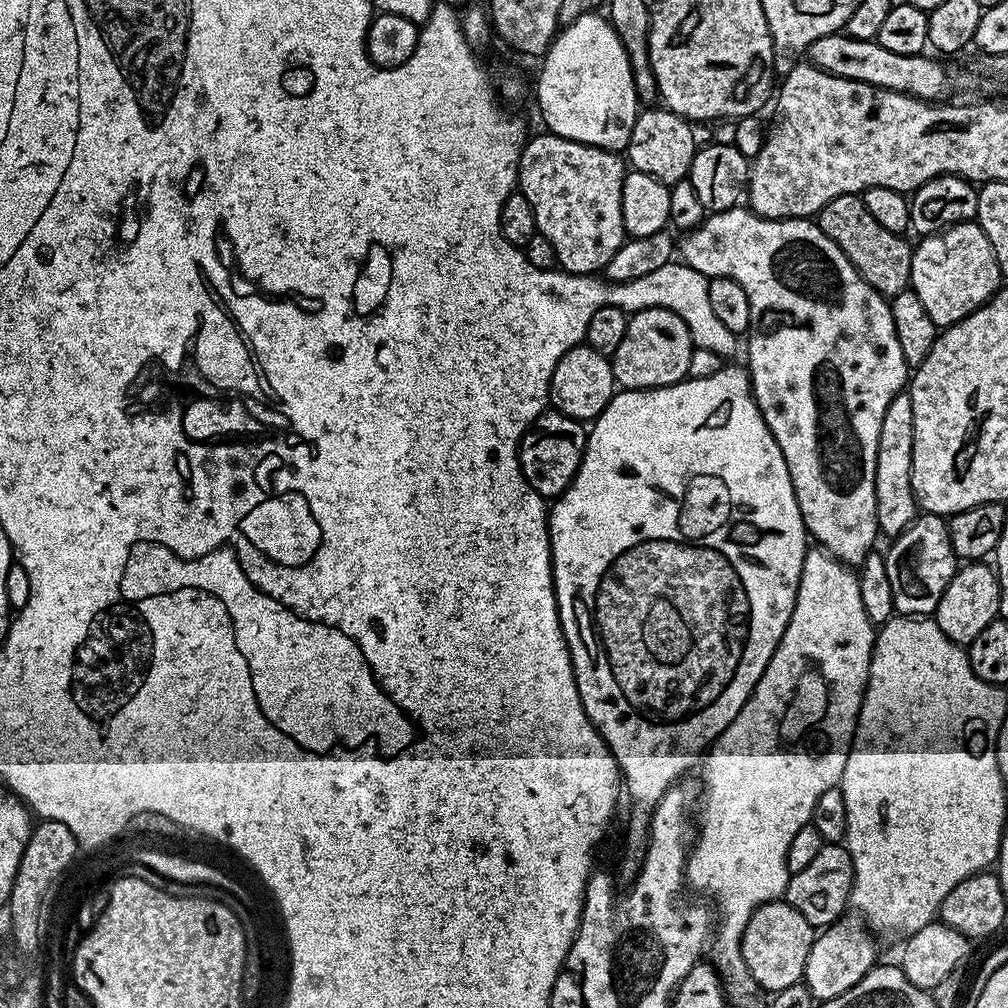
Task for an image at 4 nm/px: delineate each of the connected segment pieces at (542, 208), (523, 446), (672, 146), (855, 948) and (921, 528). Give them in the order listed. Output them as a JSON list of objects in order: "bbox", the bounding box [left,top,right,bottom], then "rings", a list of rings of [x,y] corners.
[{"bbox":[518,130,626,274],"rings":[[[547,130],[541,131],[541,136],[536,136],[527,141],[523,150],[520,151],[520,179],[518,181],[518,192],[526,198],[526,202],[530,202],[530,210],[534,210],[534,222],[539,235],[550,238],[550,246],[554,246],[556,251],[557,265],[564,272],[574,272],[577,274],[596,274],[604,269],[610,262],[610,258],[614,258],[614,254],[618,254],[618,250],[625,242],[626,233],[624,231],[624,222],[622,216],[622,188],[624,186],[624,178],[626,175],[626,160],[623,155],[615,152],[607,152],[604,148],[595,148],[589,144],[582,142],[574,142],[570,138],[562,138],[555,136],[553,132]]]},{"bbox":[520,410,587,500],"rings":[[[555,410],[545,411],[525,432],[520,443],[520,468],[536,493],[552,500],[568,488],[584,460],[587,433],[581,421],[570,419]]]},{"bbox":[626,107,698,186],"rings":[[[659,107],[652,108],[649,112],[641,111],[637,115],[632,131],[632,141],[628,143],[626,149],[626,160],[635,171],[645,172],[664,184],[675,186],[680,179],[683,181],[687,177],[688,171],[692,169],[692,160],[698,151],[698,143],[696,144],[696,136],[692,133],[693,125],[689,121],[676,112],[668,111],[667,107]]]},{"bbox":[803,917,876,1001],"rings":[[[841,917],[821,931],[813,942],[810,955],[806,960],[803,983],[815,1001],[833,1000],[856,985],[875,967],[876,944],[873,933],[865,927],[859,917]]]},{"bbox":[883,511,958,618],"rings":[[[921,511],[916,519],[908,525],[908,529],[891,541],[888,552],[883,553],[886,562],[886,574],[890,578],[890,590],[894,594],[896,612],[917,618],[927,617],[935,613],[942,594],[946,594],[946,586],[950,586],[950,578],[954,578],[958,567],[958,557],[954,554],[954,546],[950,546],[950,530],[945,517],[936,516],[932,512]]]}]

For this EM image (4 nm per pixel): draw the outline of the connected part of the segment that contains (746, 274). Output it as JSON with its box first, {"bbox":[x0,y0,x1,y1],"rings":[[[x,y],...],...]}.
{"bbox":[678,206,910,570],"rings":[[[737,206],[727,208],[724,212],[713,212],[685,240],[678,244],[678,252],[683,263],[698,270],[703,276],[725,276],[734,278],[742,290],[746,290],[746,298],[750,298],[750,331],[748,339],[748,377],[752,380],[752,397],[756,400],[758,410],[770,430],[774,434],[774,442],[778,442],[778,450],[782,450],[782,458],[786,458],[786,466],[790,470],[790,478],[794,486],[794,494],[798,502],[800,516],[804,519],[804,530],[813,541],[816,540],[821,549],[829,552],[835,560],[847,564],[856,570],[877,547],[876,536],[880,532],[880,524],[876,520],[875,498],[875,466],[878,458],[879,435],[882,433],[882,418],[886,418],[887,406],[894,397],[905,391],[910,380],[910,367],[903,358],[903,352],[895,333],[894,318],[891,317],[891,306],[885,297],[874,291],[860,276],[860,270],[848,259],[846,254],[820,229],[819,223],[808,218],[795,220],[768,220],[753,212],[751,207]]]}

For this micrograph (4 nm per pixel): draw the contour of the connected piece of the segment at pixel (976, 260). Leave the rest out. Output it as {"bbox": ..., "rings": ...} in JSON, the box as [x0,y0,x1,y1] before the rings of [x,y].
{"bbox":[910,224,1002,330],"rings":[[[951,224],[942,232],[923,237],[912,249],[910,288],[916,292],[926,313],[943,330],[957,324],[974,310],[987,304],[1002,284],[1000,267],[994,258],[994,246],[979,224]]]}

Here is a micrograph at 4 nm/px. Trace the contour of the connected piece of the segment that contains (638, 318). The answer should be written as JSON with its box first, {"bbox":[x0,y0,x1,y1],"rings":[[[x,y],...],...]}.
{"bbox":[610,308,693,390],"rings":[[[647,308],[629,315],[626,338],[618,345],[618,350],[610,359],[612,373],[617,385],[624,390],[643,390],[646,388],[665,388],[679,384],[688,376],[690,354],[693,350],[692,335],[674,314],[665,308]]]}

